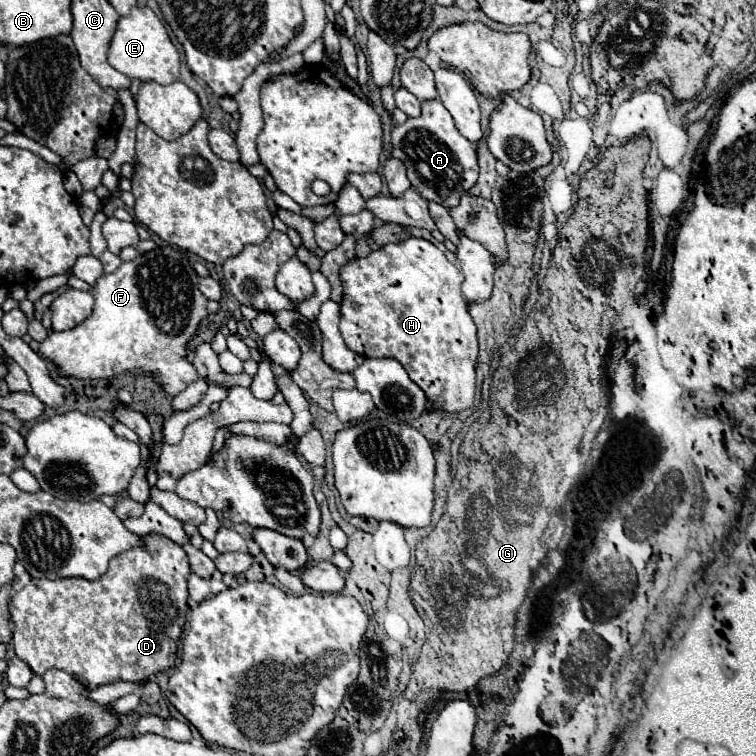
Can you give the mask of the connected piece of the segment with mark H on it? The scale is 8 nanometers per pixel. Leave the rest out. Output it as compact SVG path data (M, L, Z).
M410 237L402 243L390 243L390 245L384 245L382 249L378 251L372 251L368 257L362 257L362 259L352 259L350 263L346 263L340 271L340 277L342 277L342 285L344 285L344 299L342 299L342 317L340 317L340 333L344 337L344 343L348 349L352 349L354 353L358 355L364 355L364 357L394 357L402 363L402 367L408 371L410 379L420 387L424 389L424 393L428 395L428 403L432 405L432 409L446 409L450 413L454 411L462 411L462 409L468 409L472 407L474 403L474 397L476 397L476 357L478 357L478 337L477 327L468 313L468 303L466 299L462 297L462 291L460 291L460 285L464 281L464 275L460 271L460 267L456 267L454 263L450 263L444 253L430 241L426 239L418 239L418 237Z

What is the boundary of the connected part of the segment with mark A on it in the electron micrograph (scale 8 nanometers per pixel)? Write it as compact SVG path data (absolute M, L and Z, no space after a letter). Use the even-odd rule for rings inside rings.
M440 99L424 101L422 115L408 119L402 125L392 129L392 153L390 157L398 159L406 167L406 175L414 189L426 199L440 203L448 209L460 203L460 197L474 187L478 181L478 161L476 147L464 139L454 127L454 119Z

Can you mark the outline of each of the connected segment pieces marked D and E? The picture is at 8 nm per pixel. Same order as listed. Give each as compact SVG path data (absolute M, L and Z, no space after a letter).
M148 533L142 537L142 545L112 557L108 571L100 579L32 579L12 595L8 607L14 621L12 641L16 655L26 661L36 675L58 667L82 679L88 689L114 681L146 681L148 675L160 673L176 661L178 641L188 613L186 581L190 573L188 555L178 543L158 533Z
M146 5L132 7L128 17L120 17L116 33L114 33L112 43L110 43L108 63L116 71L128 75L130 79L140 79L140 81L154 79L156 83L168 85L168 83L172 83L172 81L176 81L180 77L180 55L178 55L178 49L170 41L164 23Z

